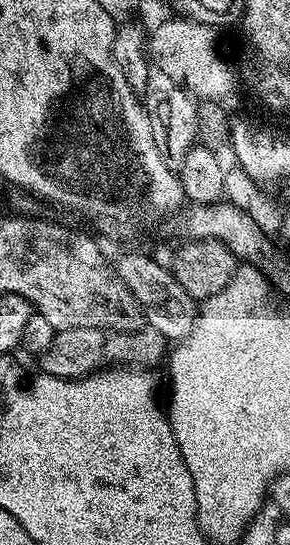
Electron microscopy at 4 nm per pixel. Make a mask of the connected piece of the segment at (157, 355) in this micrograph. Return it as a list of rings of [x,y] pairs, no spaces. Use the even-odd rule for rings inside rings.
[[[146,327],[138,332],[110,332],[104,328],[72,328],[54,335],[51,346],[39,358],[40,371],[64,380],[81,380],[102,366],[153,366],[166,359],[167,341],[159,330]]]

